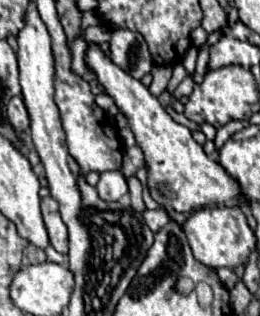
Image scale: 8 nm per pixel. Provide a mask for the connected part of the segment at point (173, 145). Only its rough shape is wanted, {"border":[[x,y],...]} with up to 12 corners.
{"border":[[94,42],[84,62],[128,118],[150,194],[192,212],[244,200],[140,80]]}

